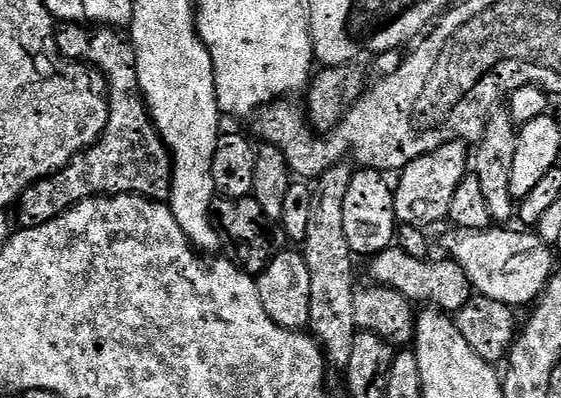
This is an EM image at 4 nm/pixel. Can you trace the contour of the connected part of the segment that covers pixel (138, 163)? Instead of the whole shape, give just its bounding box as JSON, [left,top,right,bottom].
[18,22,172,225]

